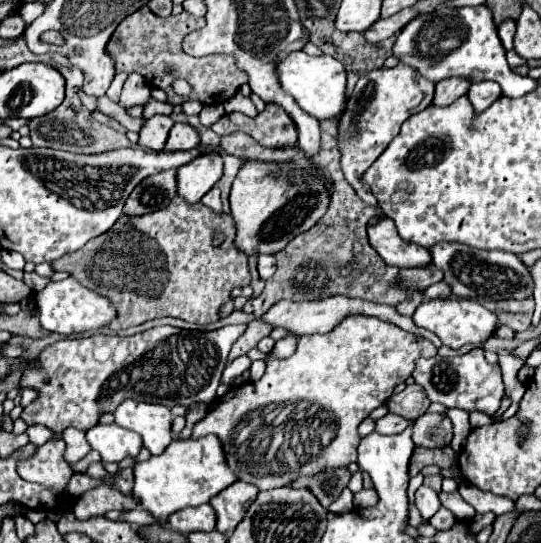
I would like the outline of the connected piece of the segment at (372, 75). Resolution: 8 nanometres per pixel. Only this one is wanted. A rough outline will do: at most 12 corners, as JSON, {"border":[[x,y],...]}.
{"border":[[410,65],[362,75],[338,121],[348,183],[364,173],[434,83]]}

